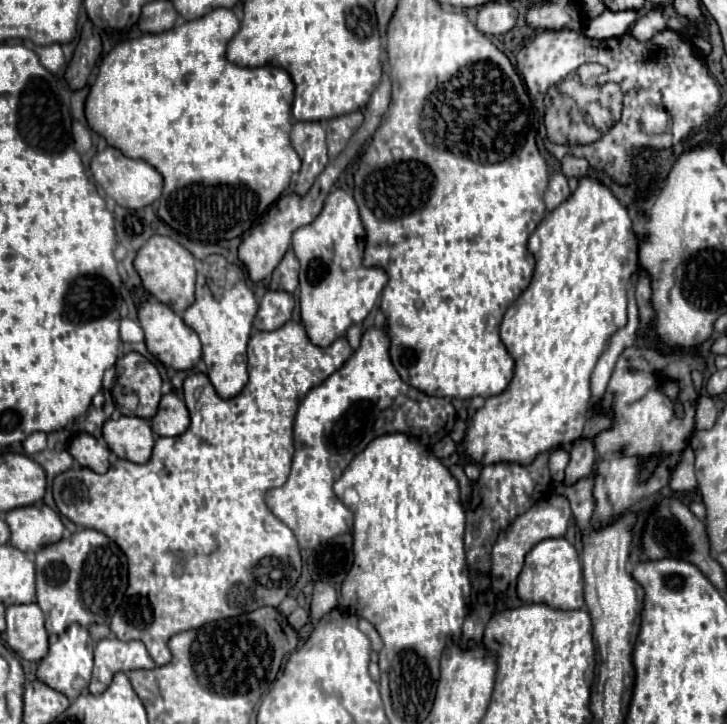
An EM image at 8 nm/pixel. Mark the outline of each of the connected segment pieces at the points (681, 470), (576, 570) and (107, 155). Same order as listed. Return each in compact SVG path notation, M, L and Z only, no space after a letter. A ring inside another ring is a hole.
M687 446L685 452L681 454L677 466L671 472L671 490L673 492L695 492L697 490L697 480L695 480L695 470L693 470L693 450Z
M565 538L541 540L525 558L523 572L517 580L517 596L523 602L545 602L551 608L583 608L583 574L575 546Z
M111 146L93 156L91 172L93 172L95 182L105 190L109 198L113 198L119 206L131 208L131 210L139 210L143 206L153 204L161 196L161 190L163 190L163 176L151 164L147 164L145 160L127 158Z

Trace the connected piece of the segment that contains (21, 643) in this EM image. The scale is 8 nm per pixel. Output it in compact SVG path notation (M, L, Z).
M19 604L7 608L5 642L23 660L39 662L47 656L47 632L45 616L41 608L33 604Z

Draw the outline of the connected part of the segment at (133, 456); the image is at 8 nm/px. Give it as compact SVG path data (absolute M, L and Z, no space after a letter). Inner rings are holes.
M121 416L103 424L103 438L111 452L135 464L145 464L153 452L153 432L147 420L137 416Z

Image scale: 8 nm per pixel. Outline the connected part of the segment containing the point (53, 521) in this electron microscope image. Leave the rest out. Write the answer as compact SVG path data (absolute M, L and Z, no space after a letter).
M45 504L9 510L5 522L11 528L11 544L23 552L37 552L47 544L55 544L65 530L59 514Z

